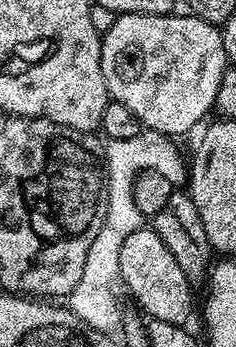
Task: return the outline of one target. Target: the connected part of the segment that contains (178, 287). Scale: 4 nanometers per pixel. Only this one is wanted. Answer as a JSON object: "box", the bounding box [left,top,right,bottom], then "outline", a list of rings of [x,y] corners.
{"box":[118,226,193,324],"outline":[[[151,226],[134,230],[126,242],[122,242],[122,250],[118,254],[120,279],[123,287],[140,303],[140,308],[145,312],[148,320],[170,322],[171,324],[189,323],[192,316],[193,285],[188,283],[188,276],[178,266],[174,254],[166,250],[166,242],[158,238],[158,234]]]}

